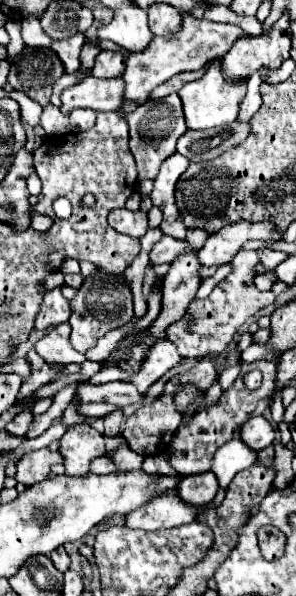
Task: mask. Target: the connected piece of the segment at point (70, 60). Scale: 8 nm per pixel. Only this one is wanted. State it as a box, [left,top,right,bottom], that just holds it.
[51,34,85,74]

